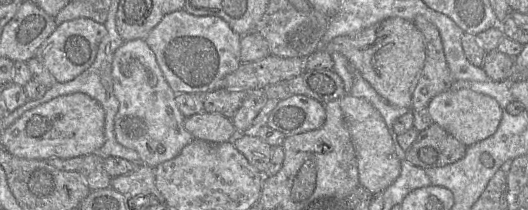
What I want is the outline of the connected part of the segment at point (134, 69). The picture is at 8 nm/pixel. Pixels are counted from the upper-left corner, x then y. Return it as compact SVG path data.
M145 39L125 41L116 50L112 62L114 93L119 101L115 115L116 140L140 155L141 163L155 168L173 159L195 138L186 130L186 117L176 102L176 93L166 81L156 56Z

